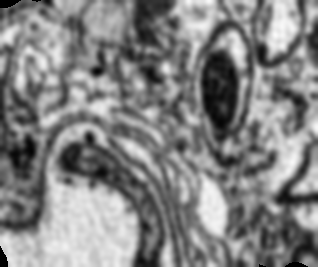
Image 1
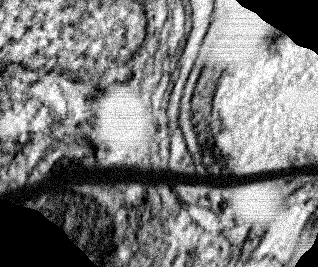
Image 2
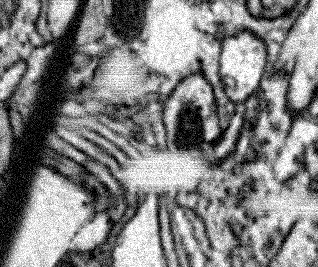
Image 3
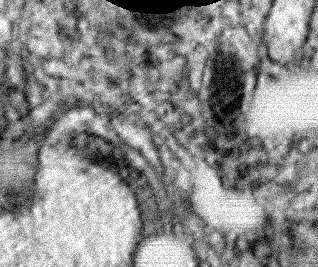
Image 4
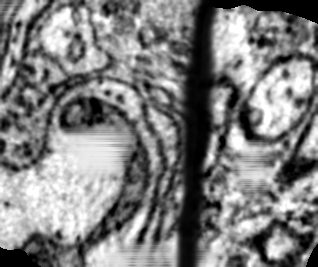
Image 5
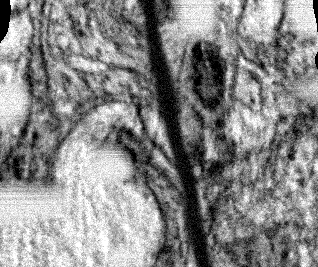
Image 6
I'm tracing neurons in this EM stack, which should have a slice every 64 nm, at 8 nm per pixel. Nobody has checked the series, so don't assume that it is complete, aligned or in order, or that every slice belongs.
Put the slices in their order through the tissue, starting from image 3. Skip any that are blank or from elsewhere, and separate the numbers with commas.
3, 5, 1, 4, 6, 2

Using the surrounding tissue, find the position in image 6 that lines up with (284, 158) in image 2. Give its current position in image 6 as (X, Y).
(66, 182)

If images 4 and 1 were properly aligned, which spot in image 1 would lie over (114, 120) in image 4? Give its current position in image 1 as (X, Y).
(119, 133)

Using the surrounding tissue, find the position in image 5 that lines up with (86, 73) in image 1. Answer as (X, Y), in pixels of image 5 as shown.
(129, 43)

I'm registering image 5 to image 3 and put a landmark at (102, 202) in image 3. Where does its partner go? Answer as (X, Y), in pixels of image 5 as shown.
(131, 176)

